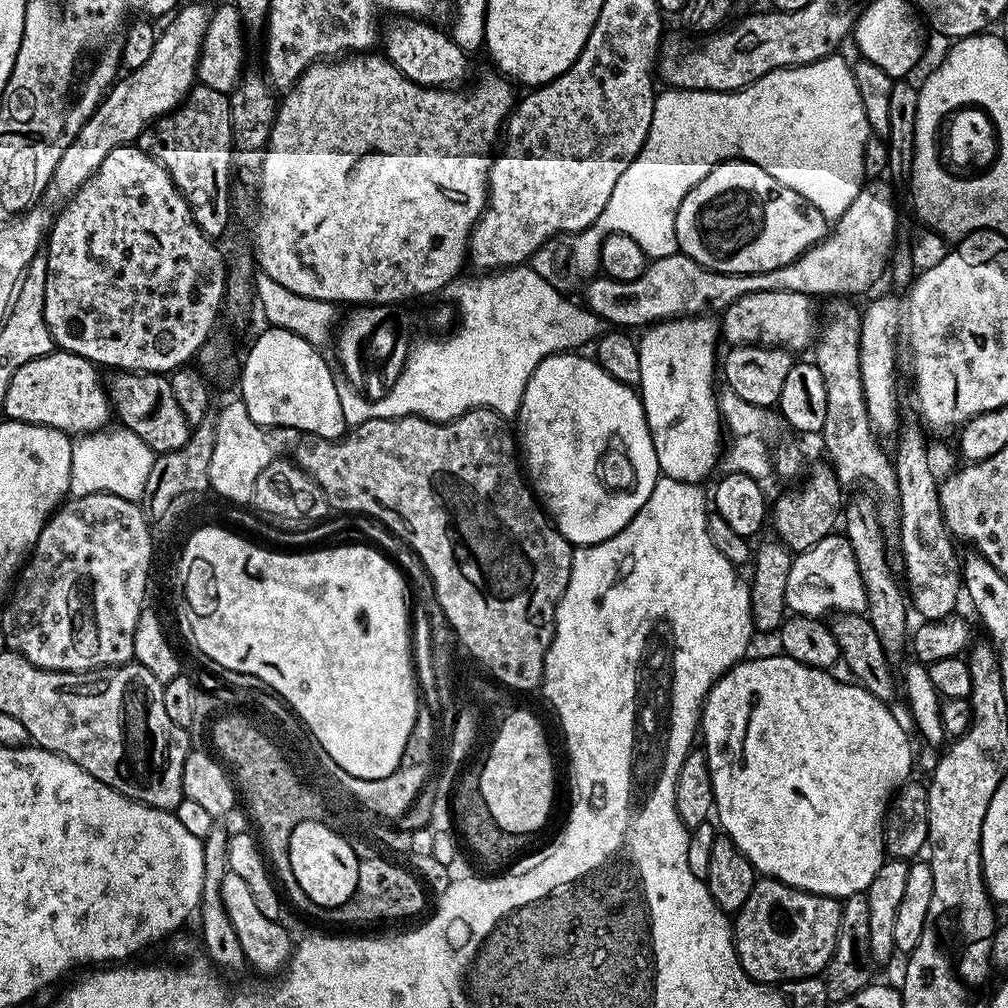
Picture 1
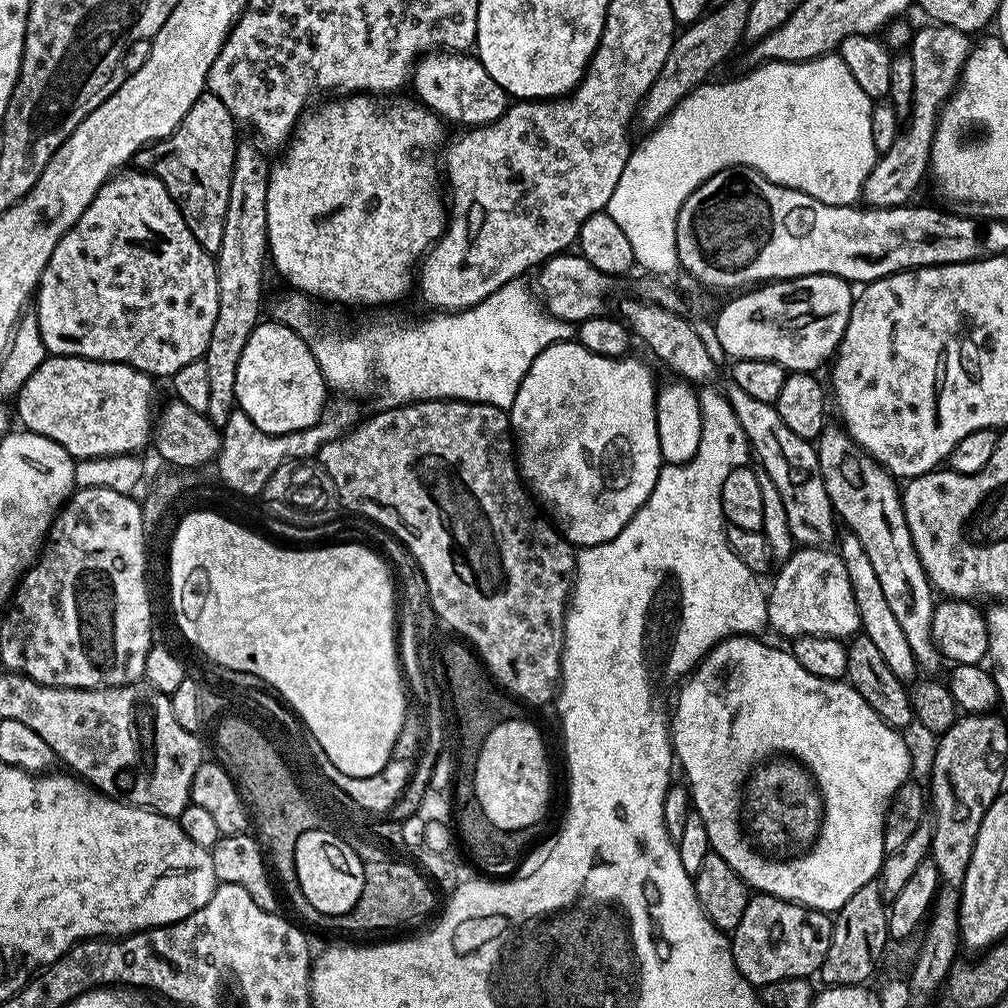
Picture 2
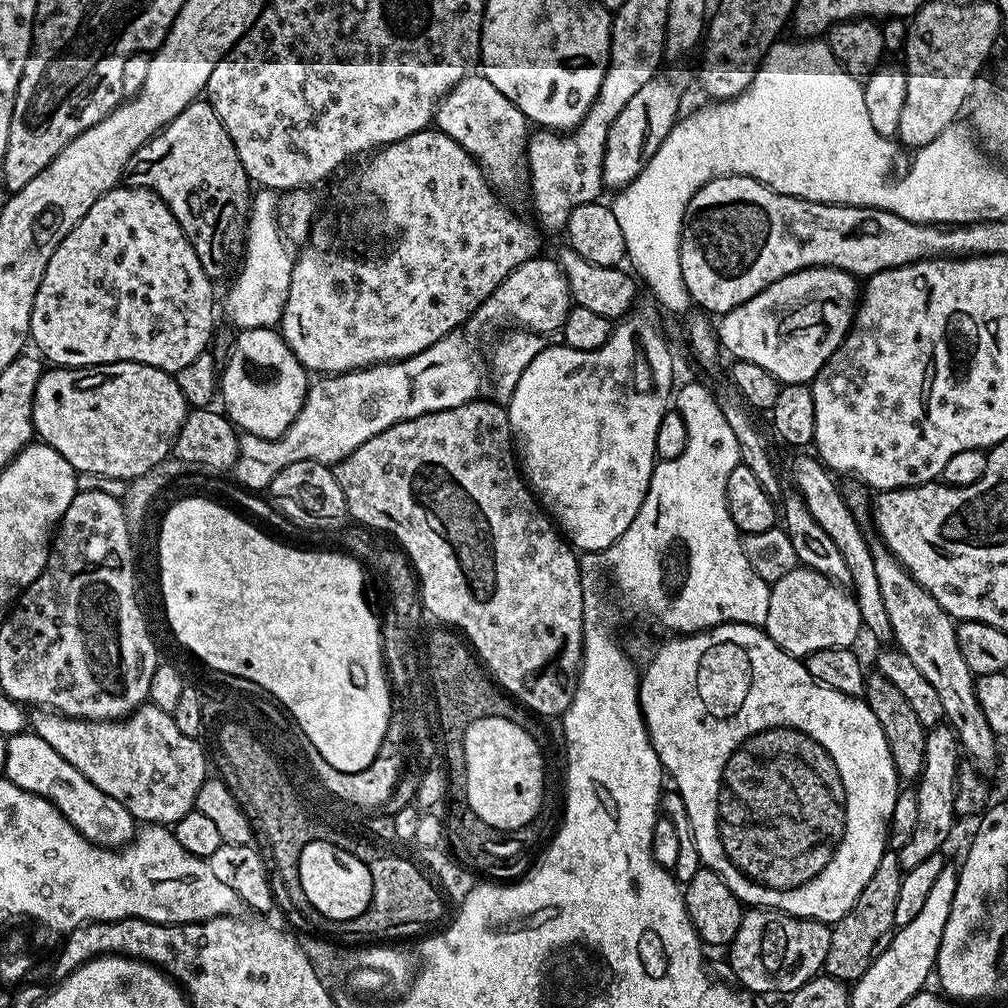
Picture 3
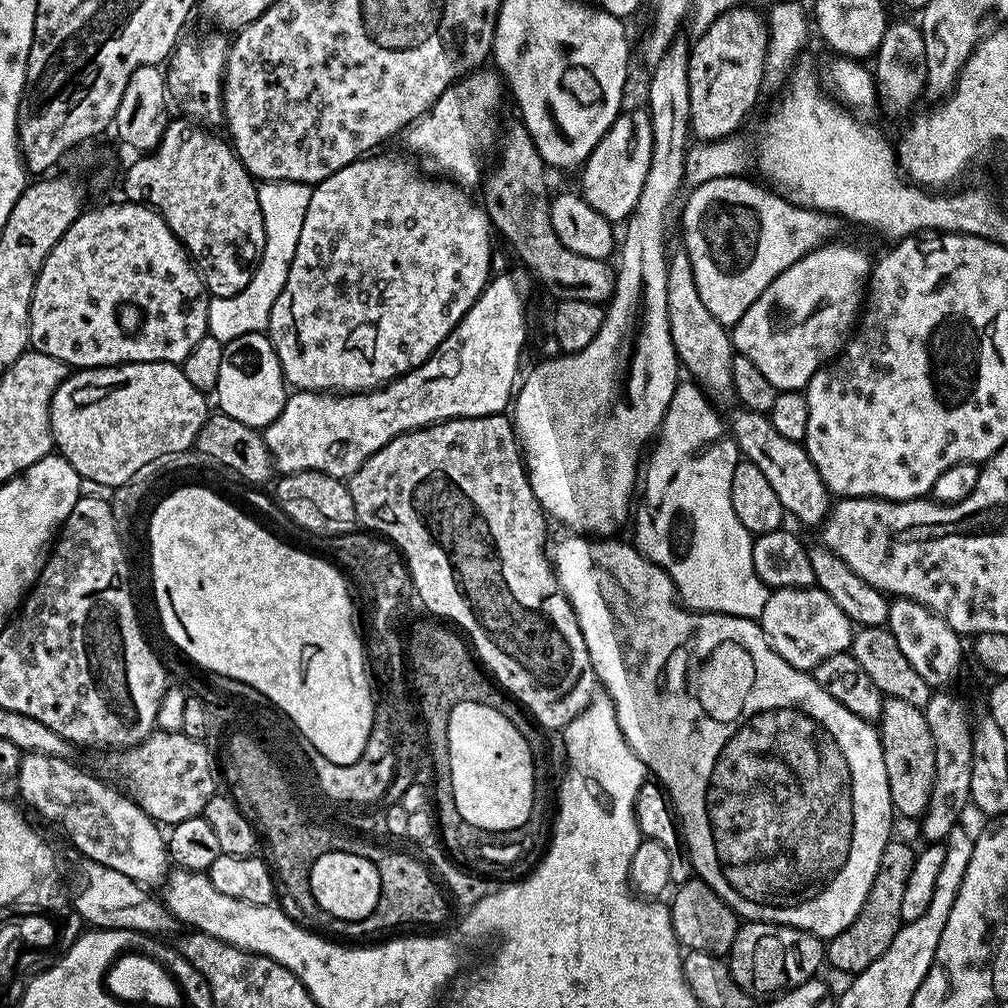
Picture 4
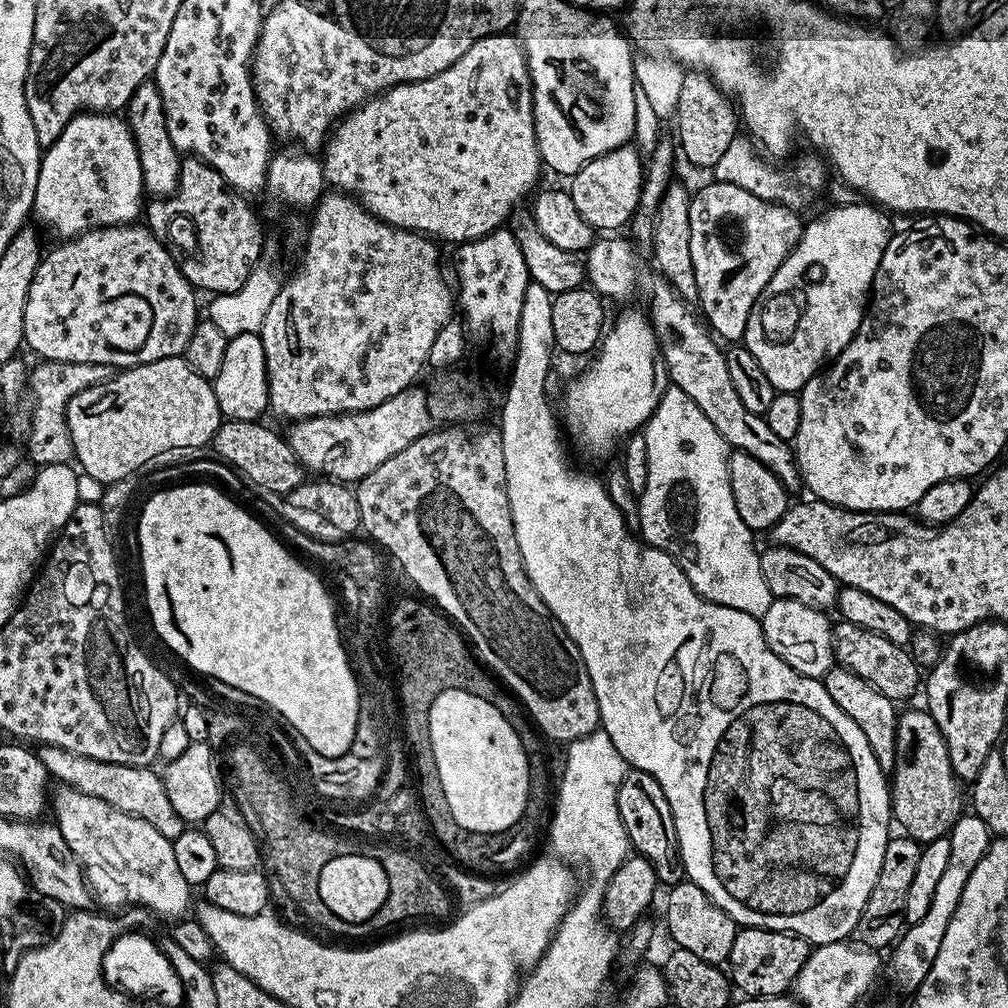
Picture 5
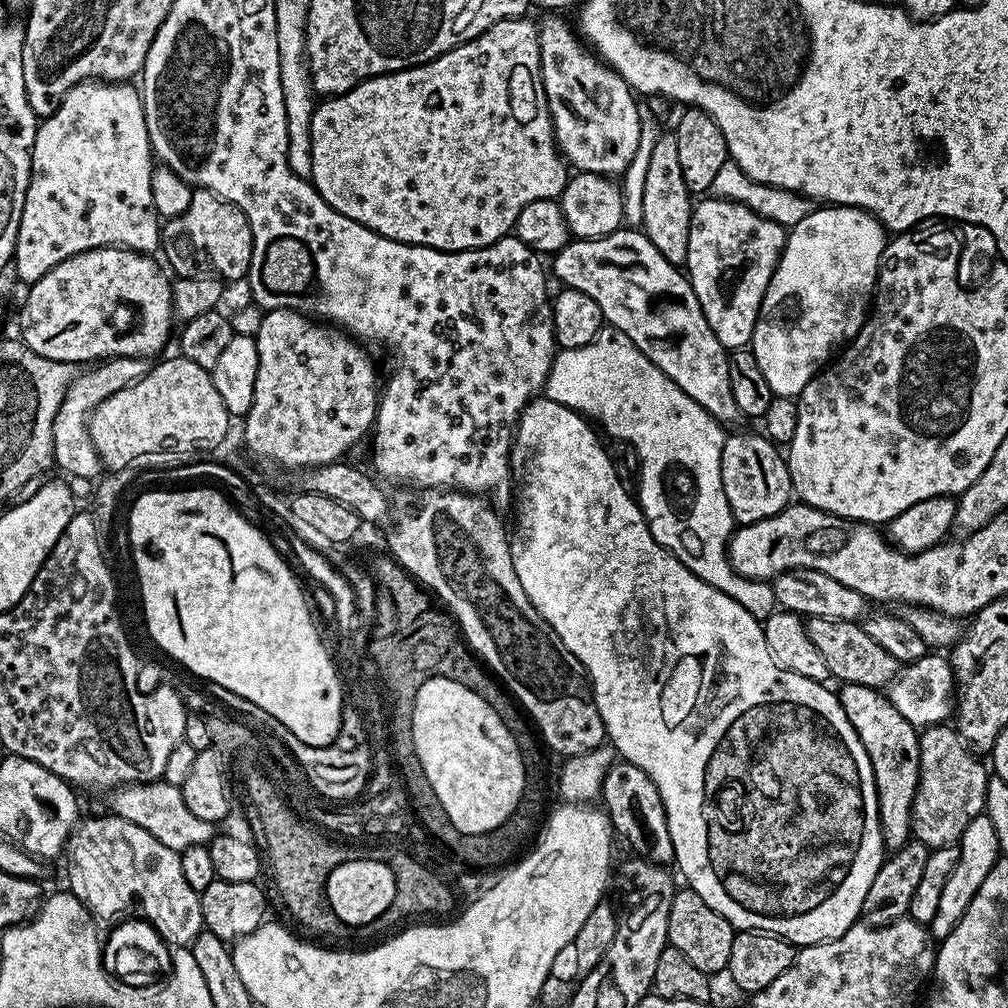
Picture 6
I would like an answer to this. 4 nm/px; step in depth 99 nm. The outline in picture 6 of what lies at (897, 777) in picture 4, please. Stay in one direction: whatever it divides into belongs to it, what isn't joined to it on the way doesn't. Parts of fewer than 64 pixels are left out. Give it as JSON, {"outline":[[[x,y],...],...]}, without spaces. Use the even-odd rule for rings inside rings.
{"outline":[[[951,723],[929,724],[919,737],[920,777],[912,803],[912,836],[931,850],[956,844],[962,830],[981,816],[990,772],[985,761],[970,751]]]}

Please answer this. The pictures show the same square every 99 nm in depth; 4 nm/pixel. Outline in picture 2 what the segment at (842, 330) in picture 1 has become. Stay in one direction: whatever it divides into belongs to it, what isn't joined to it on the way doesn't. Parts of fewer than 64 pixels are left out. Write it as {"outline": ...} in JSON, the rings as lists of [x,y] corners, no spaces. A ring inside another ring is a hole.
{"outline":[[[840,426],[825,427],[818,437],[816,453],[833,513],[842,521],[843,527],[845,524],[844,528],[849,533],[857,536],[866,550],[887,605],[895,618],[898,618],[917,665],[923,671],[924,668],[928,671],[925,673],[936,674],[942,665],[942,657],[932,637],[934,589],[918,558],[918,550],[908,529],[897,477],[890,475],[870,453],[857,446]]]}

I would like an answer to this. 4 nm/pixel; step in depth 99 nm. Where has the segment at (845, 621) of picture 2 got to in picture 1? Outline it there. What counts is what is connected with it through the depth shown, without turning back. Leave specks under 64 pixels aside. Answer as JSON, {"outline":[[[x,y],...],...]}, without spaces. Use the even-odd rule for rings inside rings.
{"outline":[[[827,536],[806,551],[793,555],[786,585],[785,606],[789,613],[817,618],[841,612],[867,613],[866,586],[862,582],[862,574],[858,570],[858,562],[847,536]]]}

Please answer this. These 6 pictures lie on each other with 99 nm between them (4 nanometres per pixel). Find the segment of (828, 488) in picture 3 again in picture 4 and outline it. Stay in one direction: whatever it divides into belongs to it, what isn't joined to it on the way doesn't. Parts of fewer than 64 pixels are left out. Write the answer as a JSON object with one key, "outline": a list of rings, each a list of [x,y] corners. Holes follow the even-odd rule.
{"outline":[[[740,410],[732,424],[730,420],[730,435],[743,459],[762,470],[762,475],[770,482],[774,494],[778,494],[778,502],[782,502],[789,517],[797,516],[804,524],[823,525],[830,511],[830,493],[801,441],[782,438],[765,413],[747,410]]]}

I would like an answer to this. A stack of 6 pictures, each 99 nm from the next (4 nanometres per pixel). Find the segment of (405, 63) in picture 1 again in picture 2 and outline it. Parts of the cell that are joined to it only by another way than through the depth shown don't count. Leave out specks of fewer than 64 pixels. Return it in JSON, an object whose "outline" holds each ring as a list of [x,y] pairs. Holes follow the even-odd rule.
{"outline":[[[433,50],[420,57],[414,65],[414,71],[410,77],[411,87],[416,87],[416,92],[420,95],[419,103],[445,121],[453,120],[460,126],[483,126],[492,124],[500,115],[508,109],[510,97],[490,74],[486,74],[486,66],[482,66],[475,55],[461,54],[447,50]]]}

